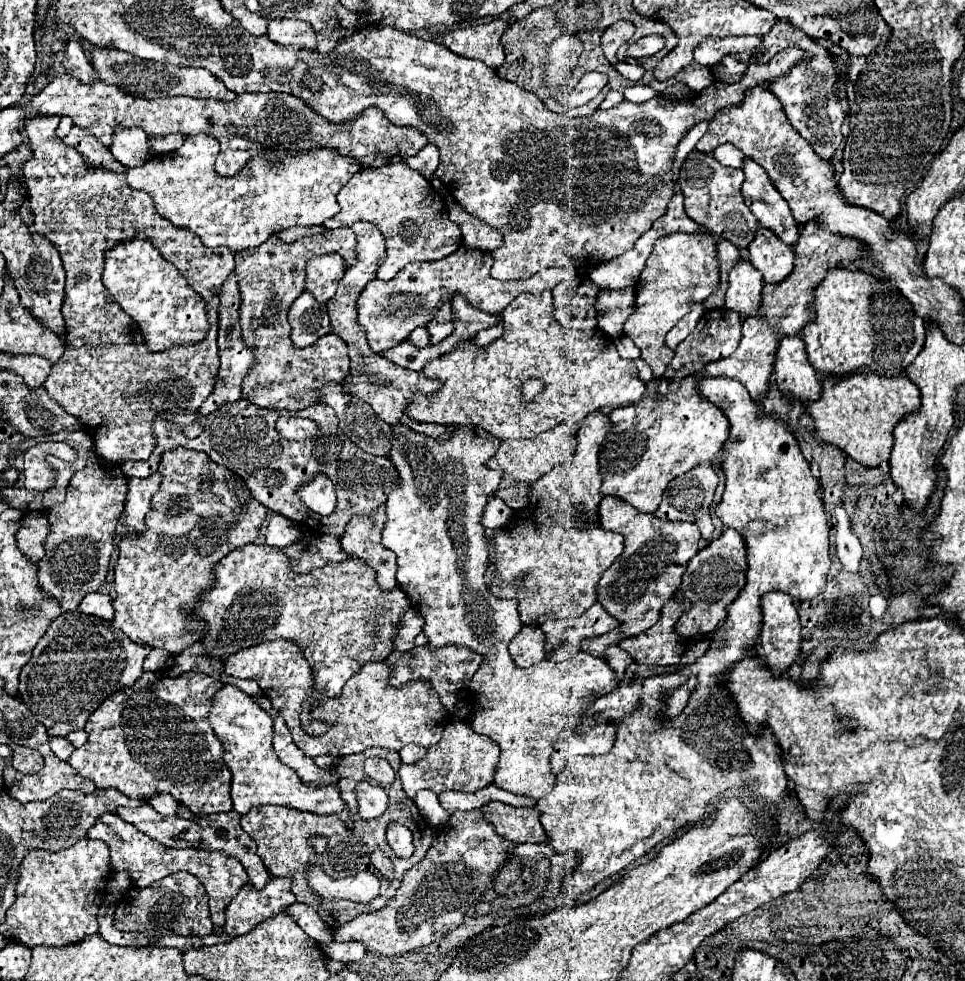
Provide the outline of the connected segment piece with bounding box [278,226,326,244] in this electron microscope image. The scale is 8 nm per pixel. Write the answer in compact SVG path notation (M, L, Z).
M292 226L292 228L282 230L278 234L278 240L290 244L294 240L300 240L300 238L306 238L306 236L314 236L314 234L326 234L324 226Z

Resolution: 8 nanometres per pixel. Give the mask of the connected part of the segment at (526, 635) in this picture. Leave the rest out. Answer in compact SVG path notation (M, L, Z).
M522 626L508 644L508 652L518 668L528 668L544 660L544 634L538 626Z

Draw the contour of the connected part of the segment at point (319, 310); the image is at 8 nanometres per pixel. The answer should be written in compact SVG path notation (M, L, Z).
M302 292L288 308L288 322L292 326L290 340L298 348L312 346L318 338L332 332L328 310L322 302L314 300L310 292Z

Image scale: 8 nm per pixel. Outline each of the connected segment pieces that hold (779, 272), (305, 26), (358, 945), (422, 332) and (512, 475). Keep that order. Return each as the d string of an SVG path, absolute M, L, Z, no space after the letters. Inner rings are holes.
M758 230L754 242L748 246L748 254L750 262L768 284L786 280L794 268L794 248L782 244L770 230Z
M270 20L268 38L282 46L316 48L316 34L308 22L302 20Z
M335 942L328 947L328 954L334 960L340 960L344 964L358 962L366 954L366 946L362 942Z
M416 328L416 330L410 334L408 340L410 340L414 346L418 346L418 348L430 346L430 334L426 332L426 328Z
M562 422L554 430L546 430L540 436L534 436L530 440L504 440L498 448L498 452L488 460L488 468L502 470L502 480L494 496L498 496L506 506L520 512L528 504L528 490L530 486L540 480L546 472L550 472L558 464L566 464L574 452L576 452L576 436L578 436L580 424Z

